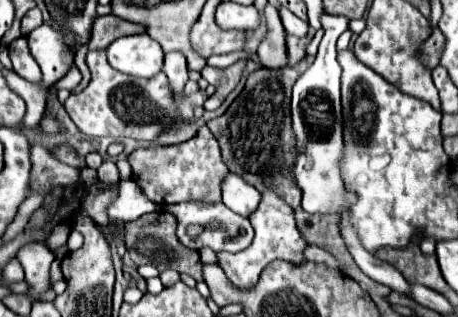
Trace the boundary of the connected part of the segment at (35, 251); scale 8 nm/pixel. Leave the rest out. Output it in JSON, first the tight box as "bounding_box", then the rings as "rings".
{"bounding_box":[16,241,54,301],"rings":[[[32,241],[32,243],[26,243],[16,253],[16,259],[20,261],[26,273],[26,281],[32,285],[28,295],[34,301],[38,301],[40,293],[48,289],[48,271],[50,271],[50,263],[54,261],[54,253],[46,247],[44,241]]]}

